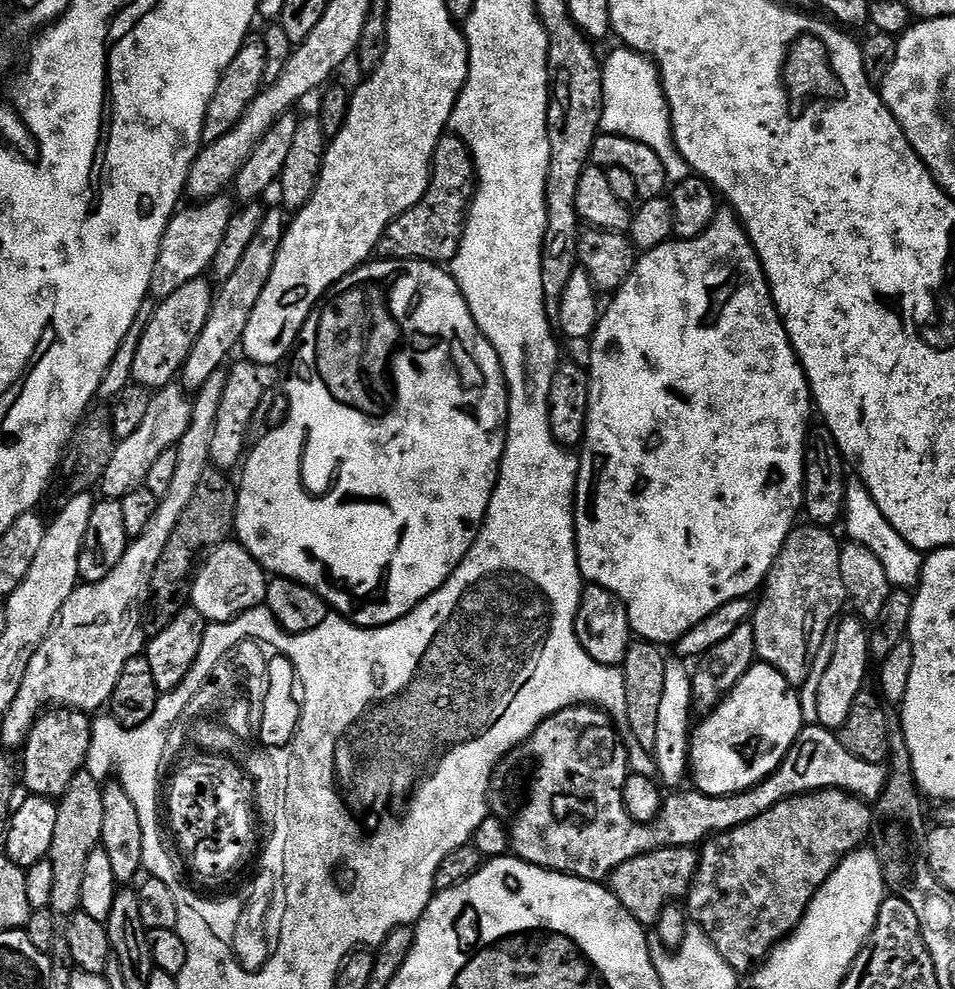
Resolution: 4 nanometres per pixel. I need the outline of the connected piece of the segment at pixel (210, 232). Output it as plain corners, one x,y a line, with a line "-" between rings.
224,194
215,196
212,200
192,206
196,208
181,207
172,217
160,243
158,262
152,275
153,297
163,298
174,294
174,290
182,290
186,282
201,279
211,269
214,254
218,254
218,246
222,246
226,228
234,215
233,201
228,201
226,197

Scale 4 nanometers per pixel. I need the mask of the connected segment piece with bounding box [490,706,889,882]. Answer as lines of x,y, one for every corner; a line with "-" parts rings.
577,706
575,708
567,708
558,714
554,714
550,718
546,718
538,726
538,730
534,730
534,734
528,740
525,740
515,752
508,753
496,771
492,774
492,790
490,793
490,808
491,811
503,820
508,825
508,838
510,848
519,859
524,860
527,864
533,864
539,868
548,868
552,872
562,872
566,876
577,876
583,880
595,880
604,882
611,877
614,870
618,870
618,866
622,866
622,862
630,862
630,858
638,858
638,854
650,854
654,850
662,850
663,848
691,848
693,846
703,845
704,841
710,836
715,836
718,832
729,832
738,826
742,826
746,822
750,822
754,818
758,818
758,814
766,814
766,810
770,810
778,802
789,800
791,796
800,796
804,792
821,792
824,788
837,788
843,792
849,792
852,796
859,796
861,800
875,802
879,800
882,790
888,781
889,769
884,764
871,764
870,762
862,762
862,758
854,758
854,754
850,754
850,750
846,750
846,746
840,744
839,735
831,728
822,728
819,726
805,726
801,728
798,738
790,746
790,750
786,754
786,758
778,766
778,770
774,770
762,781
761,784
755,784
746,792
735,792
729,796
707,796
704,792
695,790
680,790
675,794
669,795
664,801
664,808
658,814
658,818
649,824
642,822
634,822
634,818
630,818
630,814
624,805
622,798
622,790
625,788
626,778
631,773
631,762
628,758
628,747
625,741
620,741
617,725
614,723
611,716
607,712
591,706

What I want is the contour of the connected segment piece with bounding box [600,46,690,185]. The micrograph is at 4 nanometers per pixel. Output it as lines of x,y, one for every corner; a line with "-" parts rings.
623,46
616,49
602,64
604,74
604,113
600,119
600,127
607,135
625,136
634,142
642,142
642,146
650,146
658,158
662,158
662,166
666,166
666,174
673,185
681,184
690,174
687,162
672,137
672,115
668,109
668,99
664,93
664,83
660,80
660,69
653,61
640,52

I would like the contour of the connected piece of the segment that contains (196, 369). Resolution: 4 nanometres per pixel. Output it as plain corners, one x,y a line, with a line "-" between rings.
261,234
250,242
250,250
242,254
242,262
238,262
238,270
230,274
228,280
219,285
212,301
212,313
198,338
198,342
190,350
182,369
182,384
189,393
199,392
206,382
210,382
210,374
214,370
225,367
229,363
228,355
241,347
246,326
250,322
250,314
254,314
254,306
258,306
258,298
262,298
262,290
266,290
266,282
270,282
270,270
276,265
277,237

